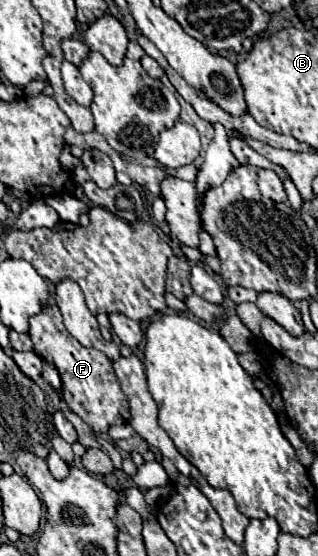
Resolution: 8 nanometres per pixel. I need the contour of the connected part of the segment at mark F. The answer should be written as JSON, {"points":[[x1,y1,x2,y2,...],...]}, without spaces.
{"points":[[46,306,42,314,30,318,30,338,34,342,34,352,58,368,62,378,62,396,68,408,78,414,96,434,108,432,112,426,126,424,130,420,128,398,124,396,120,382,112,370,112,362,106,354,94,348,84,348,76,338,72,338,64,324,58,306]]}

